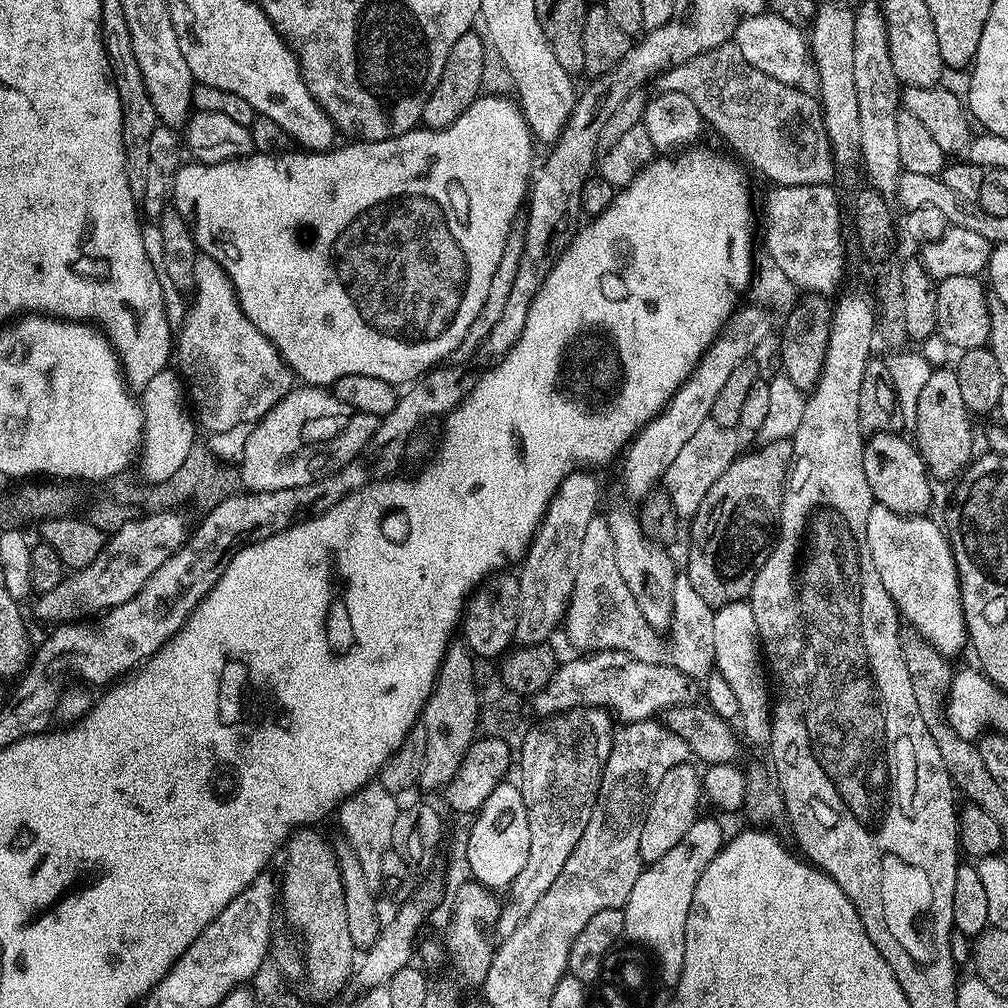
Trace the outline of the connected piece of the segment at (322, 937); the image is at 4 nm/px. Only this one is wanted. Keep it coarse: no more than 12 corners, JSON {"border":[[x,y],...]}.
{"border":[[286,845],[282,908],[304,935],[309,986],[342,991],[358,950],[333,845]]}

